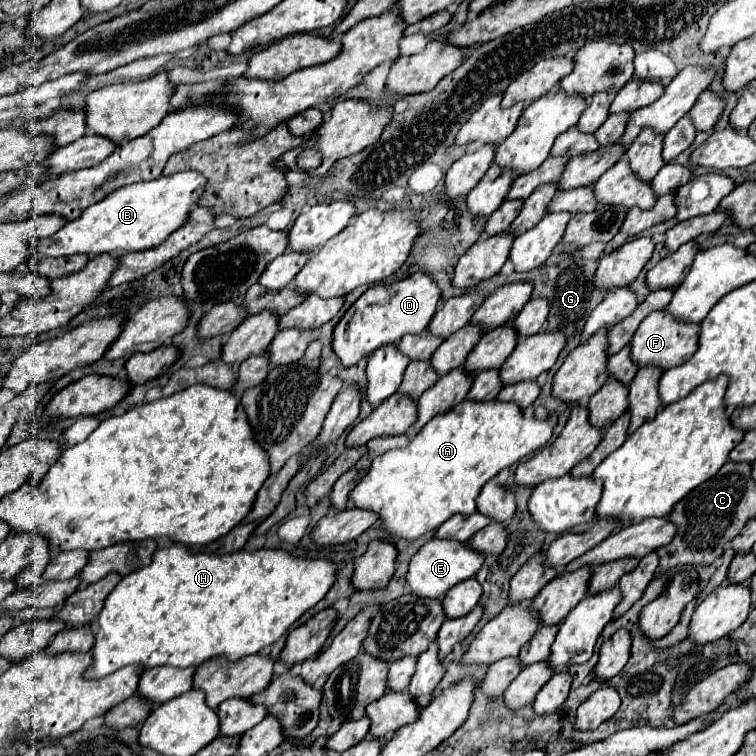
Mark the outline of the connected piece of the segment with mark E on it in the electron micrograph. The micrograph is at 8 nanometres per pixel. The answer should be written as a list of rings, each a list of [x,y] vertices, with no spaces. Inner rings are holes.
[[[432,539],[426,545],[420,547],[420,551],[412,557],[408,573],[406,573],[406,587],[418,595],[428,599],[440,599],[448,589],[452,589],[456,583],[462,583],[476,575],[476,571],[482,567],[484,555],[470,549],[466,543],[458,543],[452,539]]]

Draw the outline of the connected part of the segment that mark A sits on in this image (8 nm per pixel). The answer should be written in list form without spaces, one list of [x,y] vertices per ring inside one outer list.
[[[464,399],[450,411],[436,415],[432,421],[420,429],[420,433],[402,449],[392,449],[372,461],[366,477],[356,485],[350,493],[348,507],[368,509],[376,513],[382,521],[382,527],[388,535],[398,539],[416,541],[428,531],[440,527],[452,515],[468,515],[476,511],[476,497],[480,489],[496,477],[502,469],[520,463],[524,457],[532,455],[536,449],[544,447],[552,437],[552,429],[556,425],[556,417],[548,417],[544,421],[530,417],[526,419],[516,403],[502,403],[498,399],[492,401],[468,401]]]

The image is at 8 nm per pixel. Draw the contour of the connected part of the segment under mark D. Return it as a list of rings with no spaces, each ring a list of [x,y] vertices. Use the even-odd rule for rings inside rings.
[[[414,273],[390,285],[374,285],[354,301],[354,305],[334,327],[332,349],[344,367],[352,367],[382,345],[396,343],[404,335],[422,333],[428,327],[432,315],[436,313],[438,301],[440,291],[432,277],[426,273]]]

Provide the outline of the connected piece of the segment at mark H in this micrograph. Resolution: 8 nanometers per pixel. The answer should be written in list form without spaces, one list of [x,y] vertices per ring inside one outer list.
[[[180,545],[160,549],[148,567],[126,575],[106,597],[90,651],[92,663],[86,667],[84,677],[100,679],[126,665],[142,665],[144,669],[172,665],[186,669],[198,667],[214,657],[240,661],[254,655],[276,643],[294,621],[328,593],[334,583],[334,569],[336,565],[326,559],[298,559],[278,549],[242,549],[228,555],[190,555]]]

